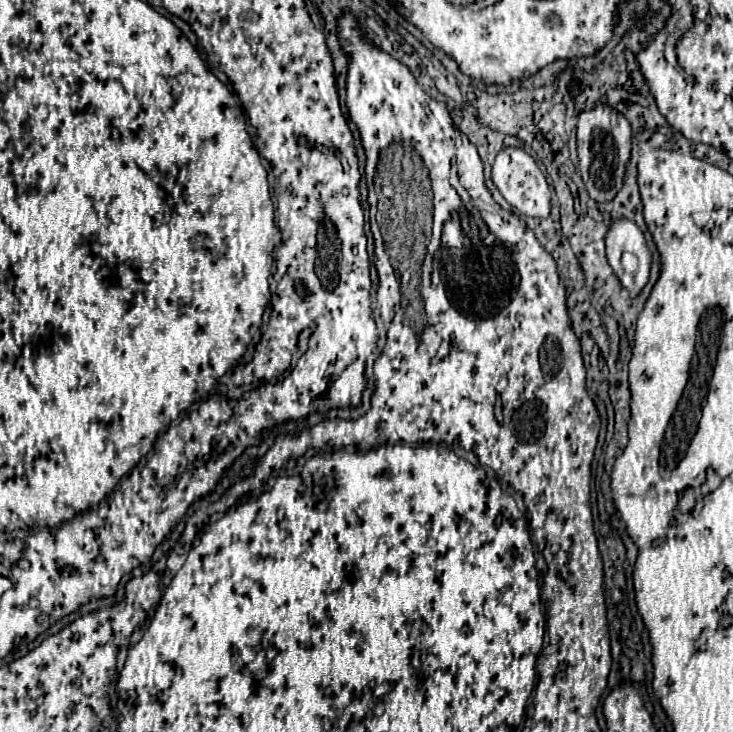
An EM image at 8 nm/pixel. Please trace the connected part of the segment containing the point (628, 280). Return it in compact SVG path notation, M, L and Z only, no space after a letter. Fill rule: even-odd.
M616 219L606 231L606 257L620 285L638 297L650 279L652 253L638 225L630 219Z

